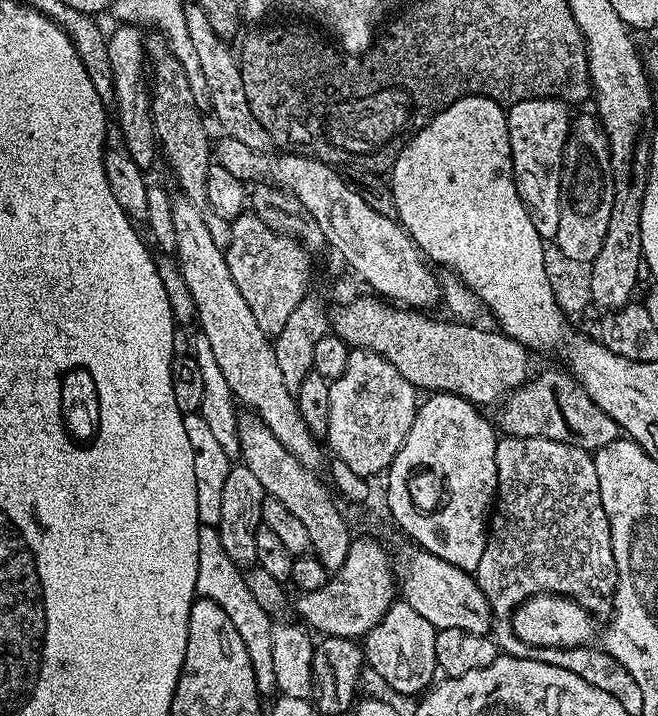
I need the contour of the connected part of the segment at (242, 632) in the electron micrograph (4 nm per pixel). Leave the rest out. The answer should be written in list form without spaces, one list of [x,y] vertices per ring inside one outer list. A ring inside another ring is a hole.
[[[202,570],[195,580],[197,597],[218,602],[222,610],[226,610],[226,618],[234,622],[234,630],[238,630],[242,642],[246,646],[246,654],[250,654],[250,662],[254,666],[254,678],[260,691],[261,697],[268,698],[276,692],[276,679],[274,678],[274,658],[270,646],[270,634],[272,633],[273,619],[258,602],[254,602],[254,594],[250,594],[245,573],[240,570],[231,570],[232,572],[208,572]]]

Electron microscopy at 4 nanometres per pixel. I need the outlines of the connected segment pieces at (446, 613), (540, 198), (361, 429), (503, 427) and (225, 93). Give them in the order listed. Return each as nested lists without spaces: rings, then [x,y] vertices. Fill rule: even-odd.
[[[404,550],[394,558],[397,564],[394,572],[398,592],[403,603],[418,610],[418,614],[422,614],[422,618],[426,618],[426,622],[430,622],[438,630],[457,628],[470,634],[485,635],[489,631],[488,627],[494,624],[494,617],[486,594],[476,584],[475,575],[456,566],[450,566],[448,562],[442,562],[442,558],[429,552],[414,551],[416,552],[409,554]],[[398,563],[402,566],[399,567]]]
[[[523,100],[511,105],[506,112],[512,177],[516,183],[518,198],[522,198],[526,214],[530,214],[530,222],[534,222],[534,230],[538,230],[545,242],[555,241],[558,234],[558,218],[562,218],[562,158],[573,121],[568,112],[569,105],[563,100]]]
[[[364,348],[349,351],[346,370],[330,383],[330,422],[326,444],[332,447],[332,456],[346,462],[350,470],[359,476],[375,478],[376,475],[387,473],[388,467],[394,462],[398,450],[406,442],[406,434],[410,434],[410,426],[416,417],[418,407],[418,390],[386,358],[368,352]]]
[[[561,370],[561,372],[544,372],[541,376],[535,376],[533,375],[523,387],[508,393],[499,405],[501,408],[498,428],[503,435],[518,438],[546,438],[593,454],[602,446],[610,446],[610,442],[621,439],[622,429],[618,426],[618,422],[614,422],[614,418],[610,418],[610,414],[606,414],[606,410],[602,410],[602,406],[598,406],[594,398],[590,398],[590,394],[586,394],[584,387],[571,372]]]
[[[196,2],[189,3],[184,10],[184,18],[186,24],[186,38],[194,46],[194,54],[198,54],[199,66],[202,68],[202,74],[205,75],[207,89],[210,90],[209,107],[211,112],[213,111],[219,124],[223,129],[221,131],[232,138],[238,140],[238,142],[245,143],[249,146],[253,153],[264,154],[273,147],[273,142],[270,136],[267,134],[265,127],[258,122],[258,118],[254,116],[254,112],[250,109],[250,104],[246,98],[245,86],[242,83],[242,76],[239,61],[235,56],[235,53],[230,49],[229,41],[222,40],[218,34],[210,28],[210,21],[207,15],[203,13],[199,5]]]

